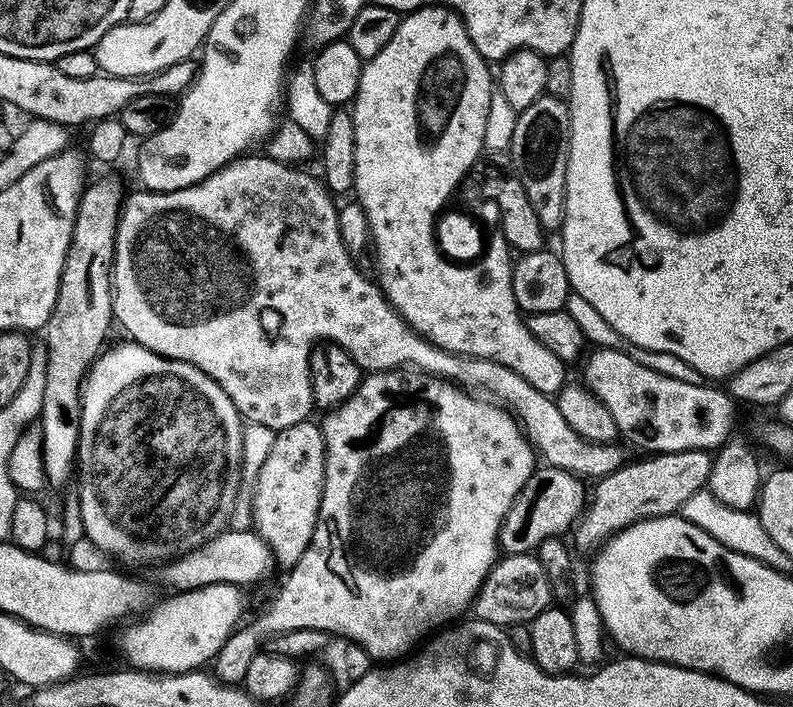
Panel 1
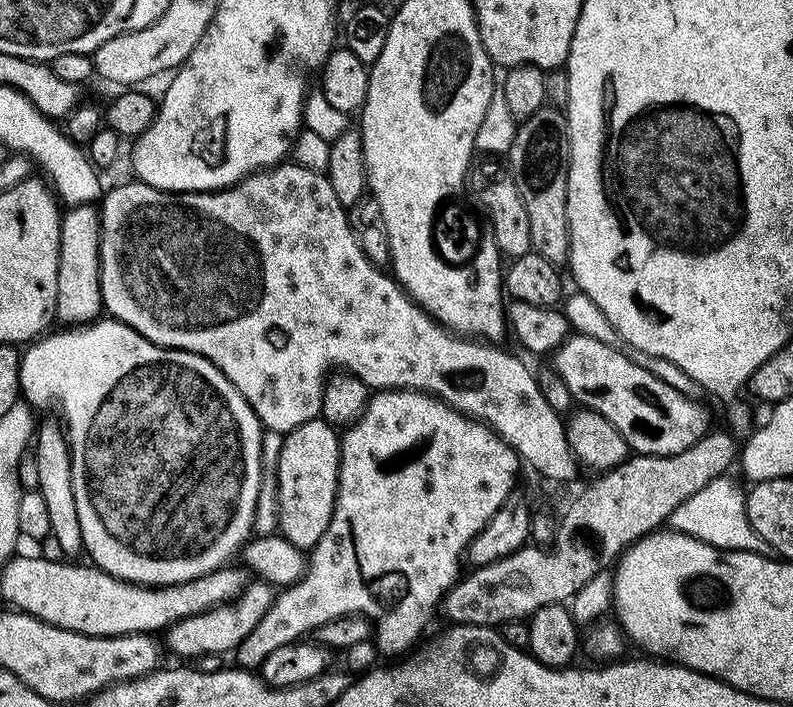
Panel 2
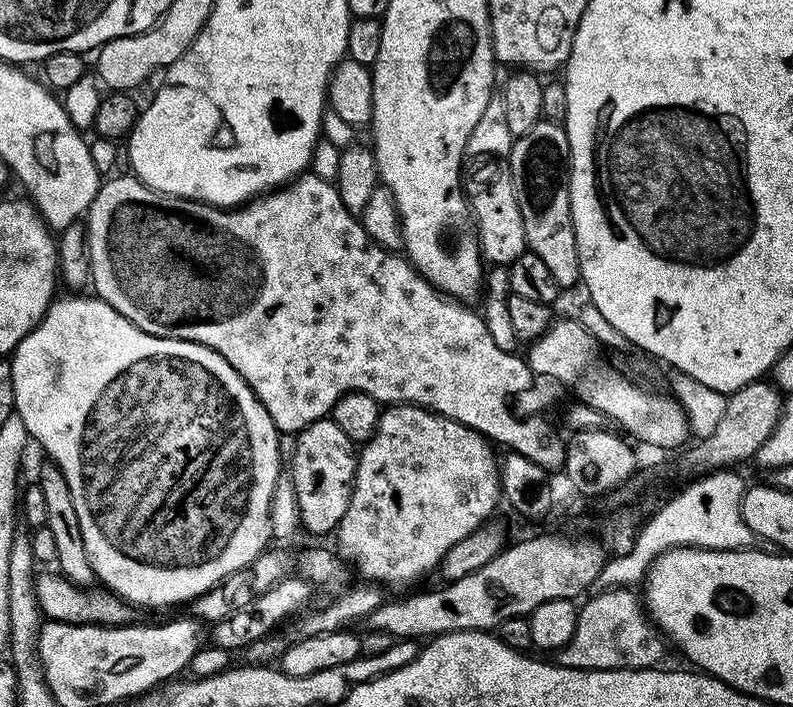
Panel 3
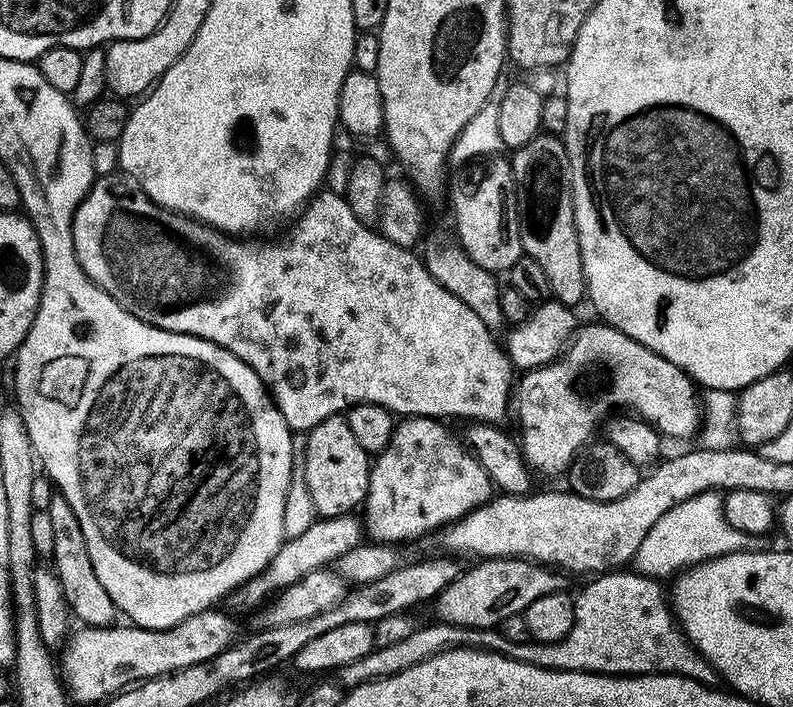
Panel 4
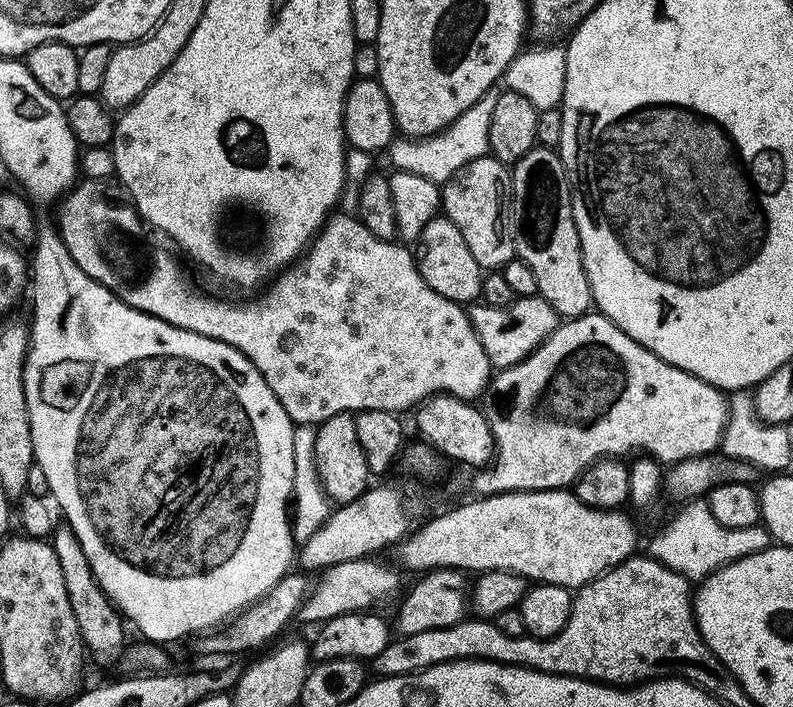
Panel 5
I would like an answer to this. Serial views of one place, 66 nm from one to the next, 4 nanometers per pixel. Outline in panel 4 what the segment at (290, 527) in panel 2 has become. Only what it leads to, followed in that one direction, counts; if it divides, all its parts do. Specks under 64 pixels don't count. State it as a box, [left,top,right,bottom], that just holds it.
[299,416,365,526]

